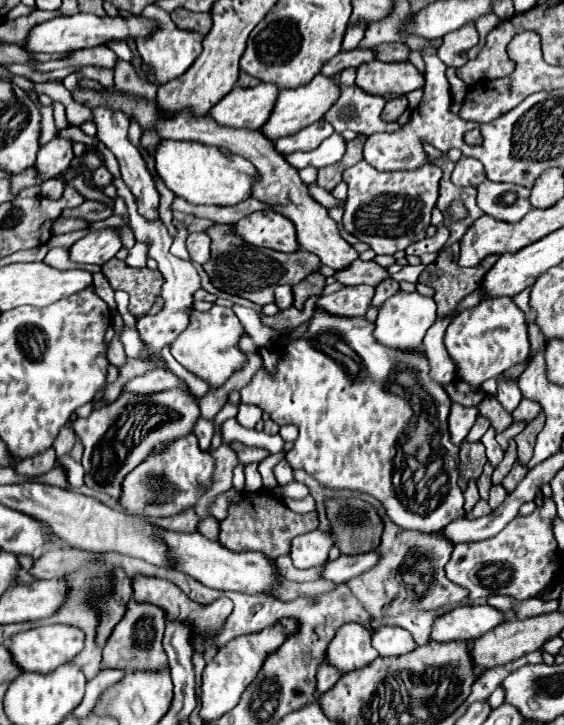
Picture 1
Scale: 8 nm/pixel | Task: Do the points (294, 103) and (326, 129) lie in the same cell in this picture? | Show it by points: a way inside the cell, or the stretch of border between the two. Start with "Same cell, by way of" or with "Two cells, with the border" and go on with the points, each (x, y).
Two cells, with the border (274, 142), (277, 139), (294, 135), (301, 131), (301, 129), (319, 122), (319, 119), (323, 118)

